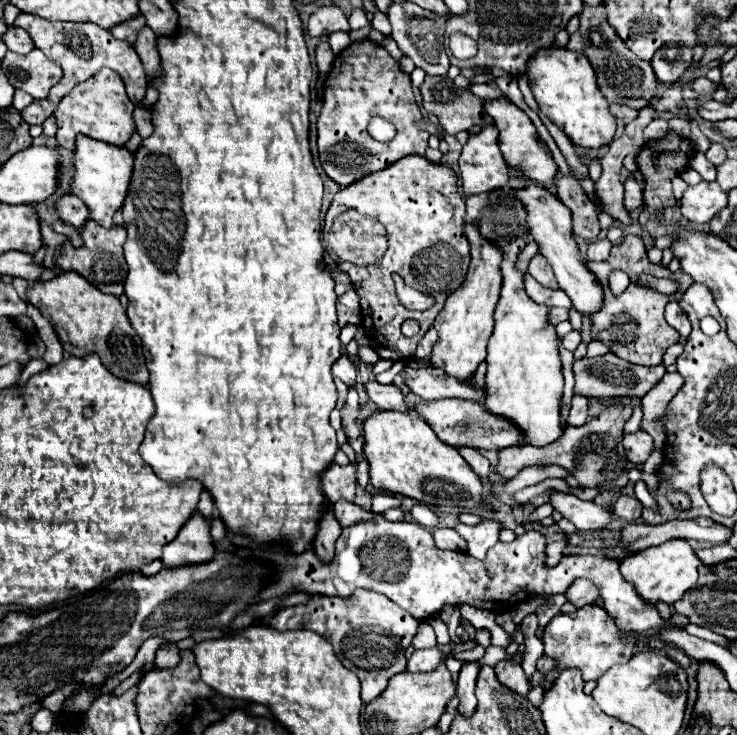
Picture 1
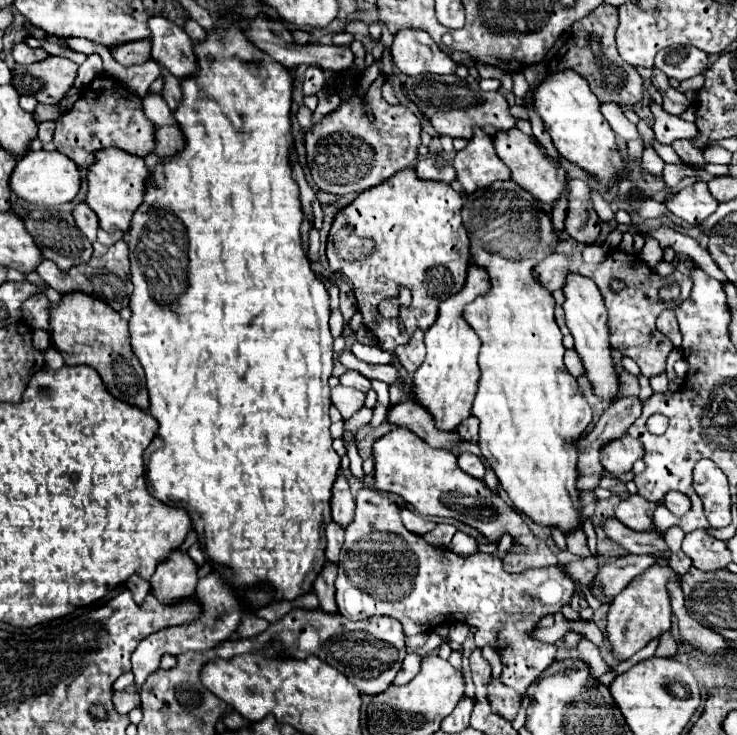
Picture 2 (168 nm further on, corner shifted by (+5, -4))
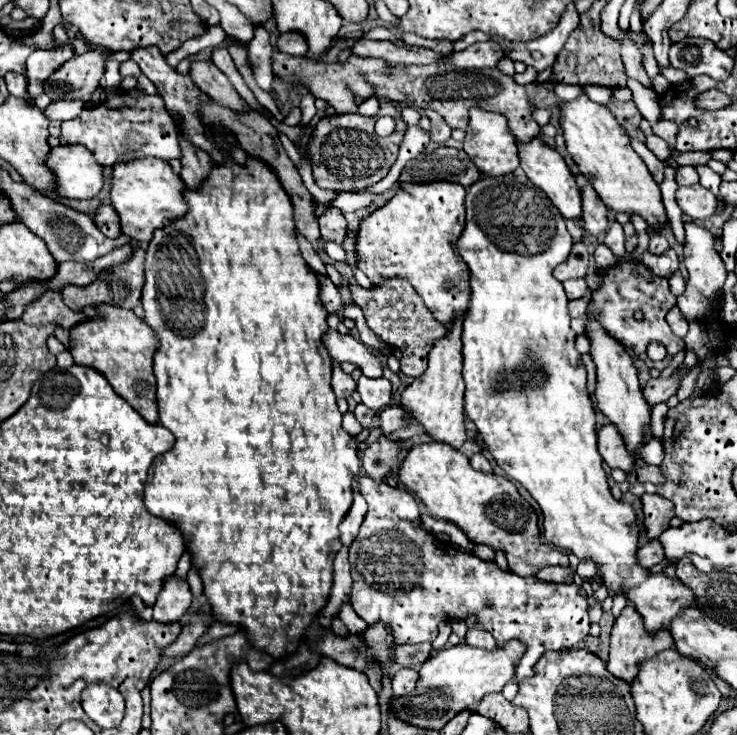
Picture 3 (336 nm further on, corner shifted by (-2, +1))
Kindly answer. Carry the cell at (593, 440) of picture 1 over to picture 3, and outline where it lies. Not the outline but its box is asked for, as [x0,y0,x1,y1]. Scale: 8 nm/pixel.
[644,365,694,405]

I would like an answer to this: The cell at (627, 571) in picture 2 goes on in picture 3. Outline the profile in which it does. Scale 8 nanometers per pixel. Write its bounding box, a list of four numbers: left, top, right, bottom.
[638,539,664,567]

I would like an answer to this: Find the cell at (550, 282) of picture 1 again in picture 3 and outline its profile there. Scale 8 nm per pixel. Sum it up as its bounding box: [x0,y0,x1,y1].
[554,241,590,281]

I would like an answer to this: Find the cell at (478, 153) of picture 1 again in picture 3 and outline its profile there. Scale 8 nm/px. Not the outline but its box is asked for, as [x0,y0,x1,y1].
[464,109,518,175]

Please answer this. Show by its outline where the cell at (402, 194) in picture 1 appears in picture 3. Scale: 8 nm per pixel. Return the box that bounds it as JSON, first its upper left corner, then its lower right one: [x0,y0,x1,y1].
[356,183,470,325]

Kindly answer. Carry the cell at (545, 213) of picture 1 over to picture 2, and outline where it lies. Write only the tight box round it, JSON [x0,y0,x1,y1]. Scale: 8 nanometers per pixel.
[563,272,619,398]

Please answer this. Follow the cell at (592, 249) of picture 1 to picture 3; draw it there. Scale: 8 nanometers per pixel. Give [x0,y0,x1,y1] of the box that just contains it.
[594,245,616,271]

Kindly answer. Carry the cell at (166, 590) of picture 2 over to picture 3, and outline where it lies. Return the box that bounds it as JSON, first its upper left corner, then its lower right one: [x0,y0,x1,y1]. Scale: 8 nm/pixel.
[154,575,192,623]

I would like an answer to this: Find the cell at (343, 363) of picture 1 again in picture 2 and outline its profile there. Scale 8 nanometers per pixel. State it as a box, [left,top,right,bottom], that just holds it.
[339,370,371,392]

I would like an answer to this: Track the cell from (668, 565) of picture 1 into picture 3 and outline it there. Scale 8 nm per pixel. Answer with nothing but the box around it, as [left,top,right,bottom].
[606,603,674,683]

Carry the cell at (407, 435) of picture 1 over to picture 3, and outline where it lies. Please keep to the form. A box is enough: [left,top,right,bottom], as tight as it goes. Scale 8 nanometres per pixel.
[400,445,568,577]

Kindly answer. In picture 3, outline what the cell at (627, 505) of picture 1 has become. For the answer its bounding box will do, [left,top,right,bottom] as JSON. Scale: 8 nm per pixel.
[642,495,674,539]

